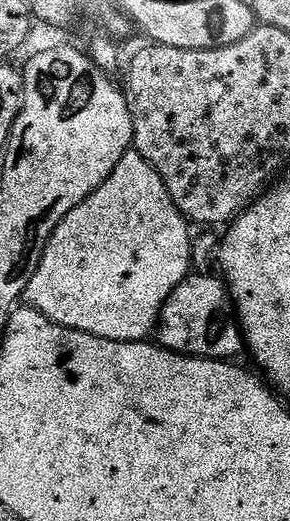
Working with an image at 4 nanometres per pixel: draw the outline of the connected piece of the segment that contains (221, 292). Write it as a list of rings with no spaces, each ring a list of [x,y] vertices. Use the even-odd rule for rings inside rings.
[[[191,273],[181,281],[180,287],[166,300],[165,307],[159,317],[156,330],[157,342],[166,350],[184,354],[186,357],[212,358],[214,360],[235,360],[241,352],[245,352],[245,338],[241,326],[232,314],[232,302],[225,280],[219,276],[197,275]]]

